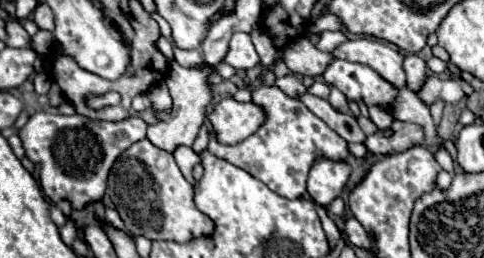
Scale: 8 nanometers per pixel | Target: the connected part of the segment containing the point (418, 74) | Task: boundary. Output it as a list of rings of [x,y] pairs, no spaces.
[[[407,55],[403,67],[405,67],[405,73],[407,73],[407,87],[411,91],[419,91],[423,87],[423,83],[427,81],[425,61],[419,59],[417,55]]]

